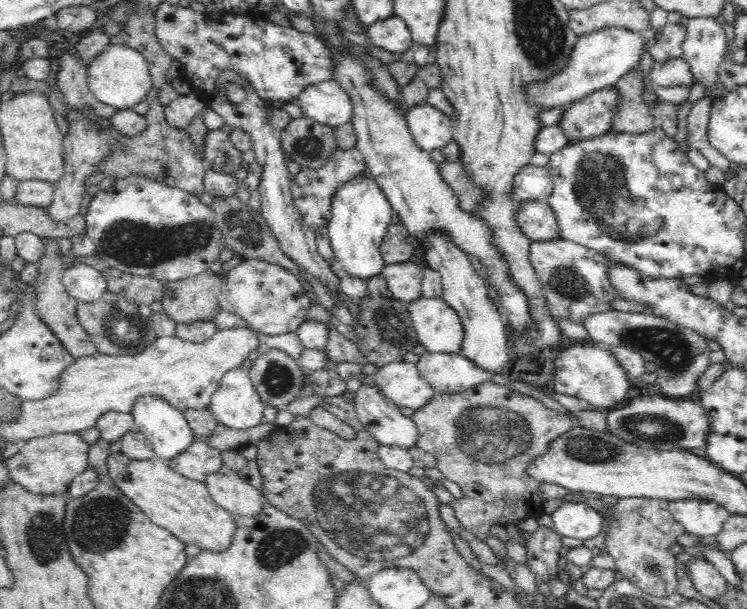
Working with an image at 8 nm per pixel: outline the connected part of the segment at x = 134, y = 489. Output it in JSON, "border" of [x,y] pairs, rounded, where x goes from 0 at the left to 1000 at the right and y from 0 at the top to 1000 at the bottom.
{"border":[[[163,742],[145,752],[145,775],[155,801],[174,824],[179,824],[198,854],[203,854],[209,864],[217,864],[220,870],[228,870],[244,890],[289,906],[300,906],[311,893],[311,880],[316,874],[313,847],[281,818],[273,791],[260,791],[244,782],[214,752],[174,755]]]}

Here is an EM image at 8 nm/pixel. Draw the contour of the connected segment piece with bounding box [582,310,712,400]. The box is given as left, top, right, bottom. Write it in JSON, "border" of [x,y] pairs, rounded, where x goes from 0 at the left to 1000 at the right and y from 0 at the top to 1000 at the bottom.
{"border":[[[814,509],[801,516],[787,516],[779,532],[793,562],[809,565],[814,571],[841,571],[862,585],[867,594],[876,594],[881,601],[878,614],[884,617],[881,634],[892,647],[892,654],[902,654],[902,657],[929,654],[932,624],[942,617],[942,608],[948,608],[950,601],[953,578],[950,578],[950,562],[945,562],[942,552],[873,516]]]}

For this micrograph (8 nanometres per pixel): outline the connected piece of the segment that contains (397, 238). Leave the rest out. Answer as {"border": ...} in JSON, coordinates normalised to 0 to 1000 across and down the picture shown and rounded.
{"border":[[[535,368],[519,371],[519,381],[517,381],[511,404],[509,404],[517,437],[549,430],[549,424],[554,420],[554,411],[557,411],[557,404],[552,404],[546,397],[546,378],[541,371],[535,371]]]}

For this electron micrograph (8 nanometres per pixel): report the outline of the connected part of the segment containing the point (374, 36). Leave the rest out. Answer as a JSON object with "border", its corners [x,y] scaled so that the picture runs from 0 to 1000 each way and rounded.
{"border":[[[525,26],[525,30],[517,30],[514,36],[503,36],[503,39],[493,43],[490,56],[501,69],[501,76],[509,76],[519,85],[541,89],[554,69],[546,39],[533,26]]]}

